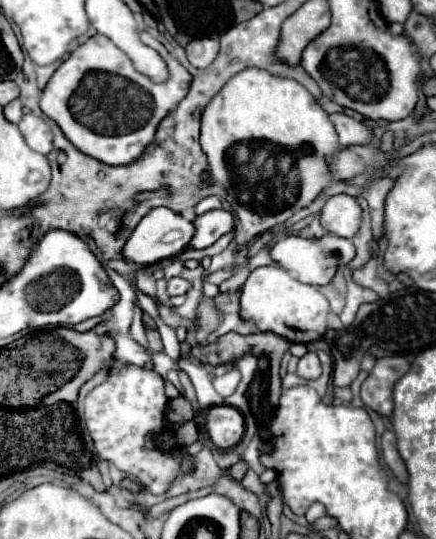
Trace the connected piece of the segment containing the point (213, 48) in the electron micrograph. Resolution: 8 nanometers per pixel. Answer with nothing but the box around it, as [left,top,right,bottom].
[186,37,220,67]

